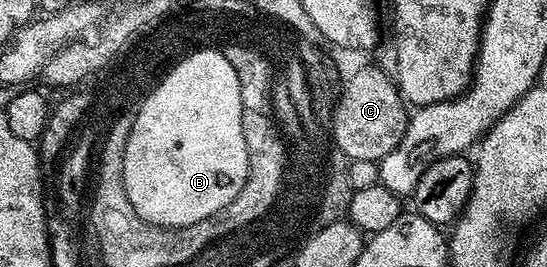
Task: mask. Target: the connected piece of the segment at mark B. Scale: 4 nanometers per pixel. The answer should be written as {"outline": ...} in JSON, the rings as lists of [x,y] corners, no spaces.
{"outline":[[[214,49],[206,51],[204,56],[196,56],[192,53],[190,59],[188,59],[188,64],[179,64],[164,80],[164,88],[158,89],[156,96],[146,98],[142,103],[142,108],[138,111],[137,117],[134,118],[134,126],[126,143],[124,160],[126,198],[130,198],[130,206],[134,206],[134,210],[143,220],[163,228],[190,226],[194,222],[202,222],[202,218],[210,218],[210,214],[218,214],[218,210],[222,210],[222,206],[230,206],[230,202],[234,202],[234,198],[238,198],[238,190],[242,190],[242,186],[248,177],[246,138],[242,138],[243,113],[244,107],[242,106],[242,96],[238,90],[238,78],[235,77],[228,58]]]}

